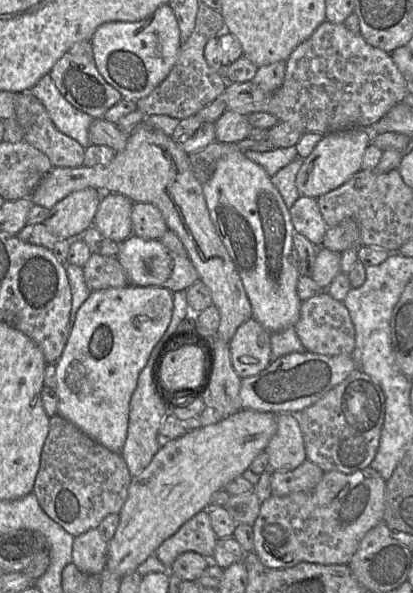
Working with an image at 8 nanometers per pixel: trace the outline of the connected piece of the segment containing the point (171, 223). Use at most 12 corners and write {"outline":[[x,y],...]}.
{"outline":[[141,122],[109,165],[52,168],[50,210],[95,188],[151,203],[185,246],[230,343],[253,317],[188,154]]}

